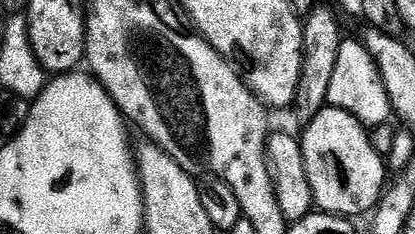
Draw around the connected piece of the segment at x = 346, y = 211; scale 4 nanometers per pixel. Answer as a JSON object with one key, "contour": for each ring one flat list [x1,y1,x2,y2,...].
{"contour":[[325,106,303,132,304,136,299,137,300,149,313,205,331,216,357,218,363,212,371,213,384,195,386,160,374,150,369,129,346,114,346,110]]}

